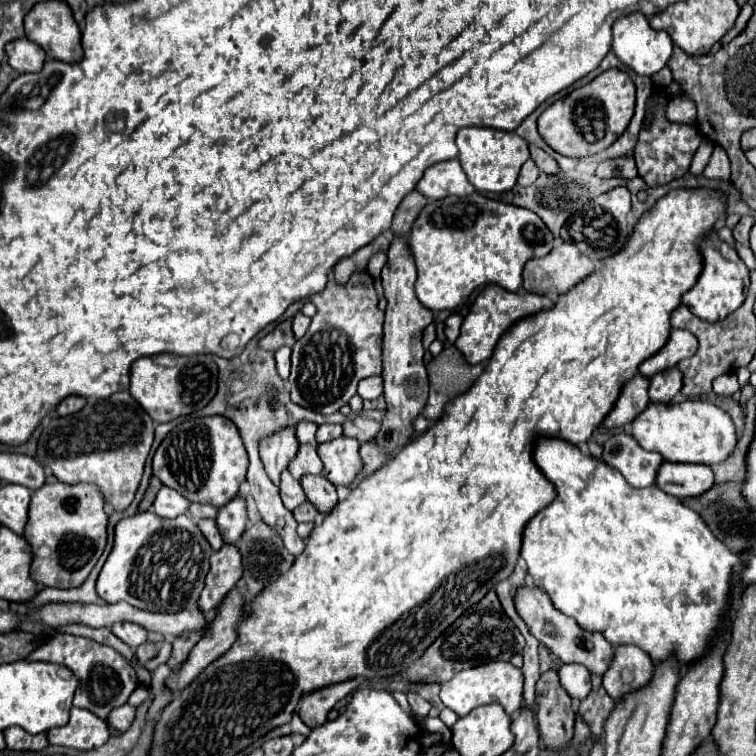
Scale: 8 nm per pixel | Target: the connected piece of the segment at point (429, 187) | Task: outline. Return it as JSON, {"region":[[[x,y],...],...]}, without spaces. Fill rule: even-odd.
{"region":[[[457,159],[431,165],[417,183],[417,191],[427,199],[441,199],[447,195],[465,195],[473,193],[461,165]]]}

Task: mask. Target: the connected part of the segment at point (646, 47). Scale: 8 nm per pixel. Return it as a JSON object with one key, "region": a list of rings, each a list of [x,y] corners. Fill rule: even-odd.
{"region":[[[631,13],[631,15],[619,17],[613,23],[613,51],[619,57],[619,61],[623,65],[631,67],[637,75],[651,77],[667,65],[667,61],[671,57],[671,51],[673,51],[673,41],[671,41],[667,31],[651,29],[649,21],[641,13]]]}

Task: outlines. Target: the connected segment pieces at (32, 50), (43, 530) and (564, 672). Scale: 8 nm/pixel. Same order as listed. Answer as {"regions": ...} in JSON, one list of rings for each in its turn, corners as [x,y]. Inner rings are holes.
{"regions":[[[[27,39],[13,41],[7,45],[9,65],[17,73],[37,73],[45,63],[45,51],[37,43],[29,43]]],[[[53,483],[33,491],[23,537],[33,551],[33,581],[43,587],[81,585],[89,577],[107,543],[107,515],[103,511],[103,497],[99,489],[91,483]]],[[[563,665],[559,669],[559,679],[573,699],[583,699],[591,691],[591,673],[583,665]]]]}

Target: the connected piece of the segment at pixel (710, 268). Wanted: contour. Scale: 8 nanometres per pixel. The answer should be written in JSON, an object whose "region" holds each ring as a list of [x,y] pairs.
{"region":[[[711,235],[705,237],[705,241],[701,243],[701,251],[703,251],[703,271],[695,287],[683,295],[683,303],[689,307],[693,315],[713,323],[729,317],[745,301],[745,277],[749,277],[749,269],[737,255],[737,251],[717,237]]]}

